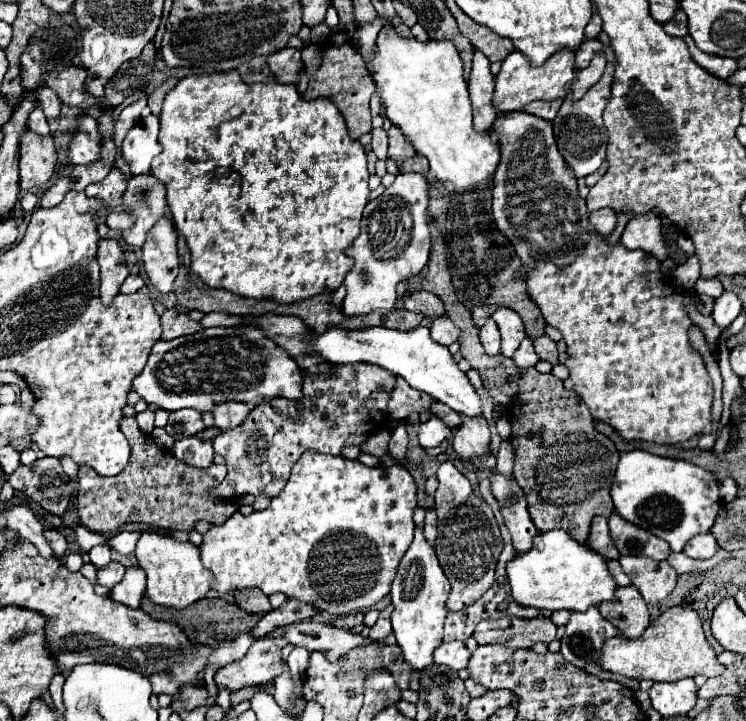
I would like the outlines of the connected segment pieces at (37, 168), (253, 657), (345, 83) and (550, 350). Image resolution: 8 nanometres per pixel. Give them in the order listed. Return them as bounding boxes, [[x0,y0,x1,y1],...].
[[20,132,56,190],[214,636,286,692],[304,44,374,138],[534,334,558,364]]

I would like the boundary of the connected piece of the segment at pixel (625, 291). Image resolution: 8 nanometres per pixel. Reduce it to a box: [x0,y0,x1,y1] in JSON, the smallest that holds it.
[526,230,714,444]

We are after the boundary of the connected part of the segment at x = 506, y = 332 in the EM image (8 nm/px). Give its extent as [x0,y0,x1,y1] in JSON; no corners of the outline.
[492,306,526,358]

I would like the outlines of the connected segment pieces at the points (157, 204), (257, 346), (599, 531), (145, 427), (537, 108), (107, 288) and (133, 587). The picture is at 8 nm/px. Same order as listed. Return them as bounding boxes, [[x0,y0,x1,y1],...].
[[122,176,166,248],[132,326,302,412],[588,516,618,560],[136,408,154,434],[522,100,562,120],[98,238,130,306],[110,566,146,608]]

